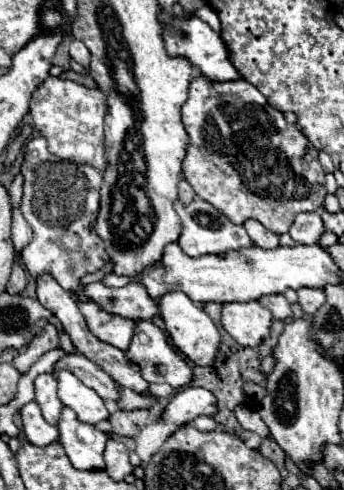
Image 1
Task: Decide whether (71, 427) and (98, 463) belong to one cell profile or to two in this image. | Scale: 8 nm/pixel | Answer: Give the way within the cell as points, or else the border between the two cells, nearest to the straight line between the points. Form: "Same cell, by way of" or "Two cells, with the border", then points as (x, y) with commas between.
Same cell, by way of (75, 444)

